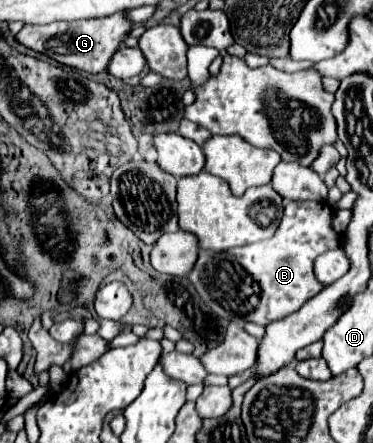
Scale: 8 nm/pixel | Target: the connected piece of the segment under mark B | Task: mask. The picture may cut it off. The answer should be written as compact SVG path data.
M289 201L283 221L267 241L227 249L225 253L199 251L199 259L189 273L203 303L223 319L241 319L267 325L303 307L315 293L323 291L313 273L317 255L337 249L339 235L331 227L333 207L327 201Z

